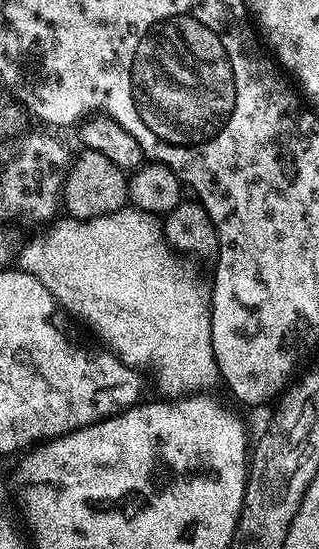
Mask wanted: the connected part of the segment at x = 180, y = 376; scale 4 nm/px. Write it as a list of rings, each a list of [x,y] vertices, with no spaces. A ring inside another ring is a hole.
[[[122,209],[113,211],[109,215],[100,215],[94,219],[75,219],[72,217],[58,218],[50,222],[49,227],[42,235],[37,235],[29,244],[22,246],[19,251],[20,270],[36,275],[39,281],[51,293],[54,304],[65,311],[70,311],[81,323],[86,323],[99,338],[104,346],[112,351],[117,358],[122,359],[127,366],[132,367],[138,373],[147,374],[153,378],[153,383],[162,391],[165,397],[184,397],[194,393],[204,392],[207,387],[218,386],[217,361],[213,358],[213,346],[211,345],[211,287],[201,275],[197,275],[197,267],[192,258],[178,253],[165,240],[165,232],[162,224],[154,216],[146,211],[136,209]]]

